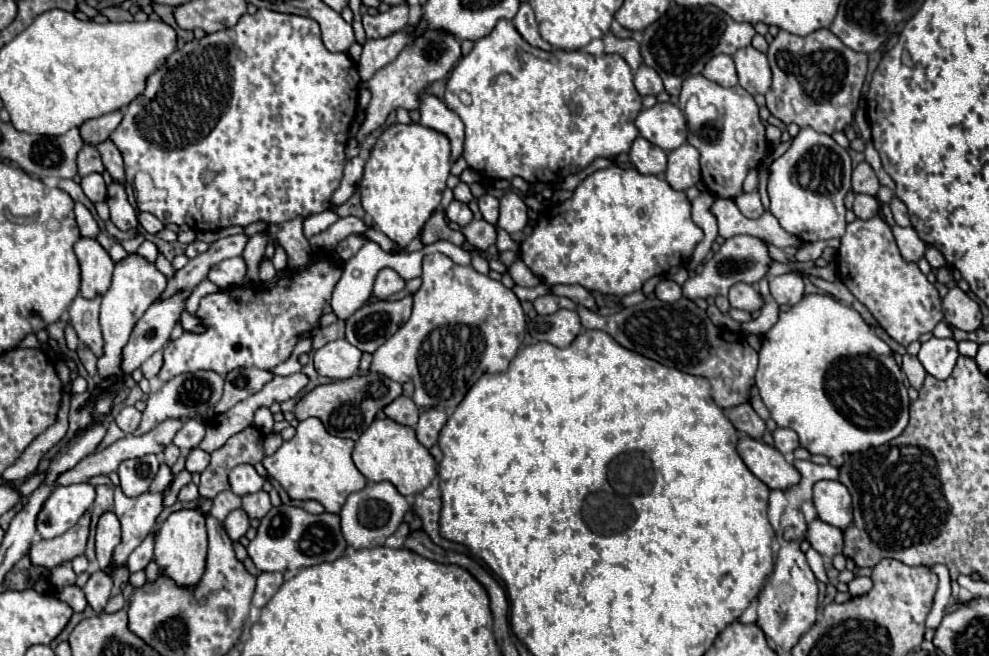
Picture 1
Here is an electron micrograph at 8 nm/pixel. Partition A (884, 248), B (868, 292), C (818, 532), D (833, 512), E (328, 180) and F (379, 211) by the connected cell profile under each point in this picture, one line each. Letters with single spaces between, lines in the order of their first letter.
A B
C
D
E
F

